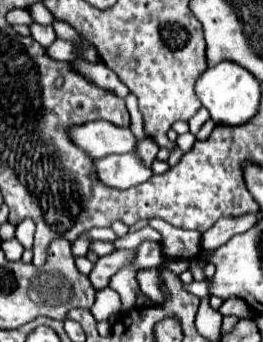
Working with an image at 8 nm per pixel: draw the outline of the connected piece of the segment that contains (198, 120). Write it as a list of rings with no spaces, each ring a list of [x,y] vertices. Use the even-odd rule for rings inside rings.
[[[200,107],[200,109],[198,109],[198,113],[196,113],[196,115],[194,115],[194,117],[188,121],[190,131],[196,135],[196,133],[198,133],[198,129],[200,129],[200,127],[202,127],[206,121],[208,121],[208,111],[206,111],[204,107]]]

